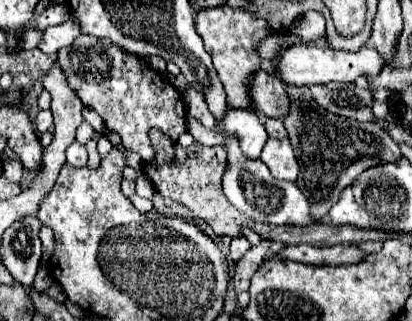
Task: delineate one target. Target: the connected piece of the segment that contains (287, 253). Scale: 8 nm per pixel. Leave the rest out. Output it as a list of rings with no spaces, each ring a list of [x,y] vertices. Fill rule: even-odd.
[[[290,245],[284,247],[276,257],[310,263],[310,265],[340,265],[340,263],[358,263],[362,251],[356,245],[334,245],[334,247],[312,247],[312,245]]]

